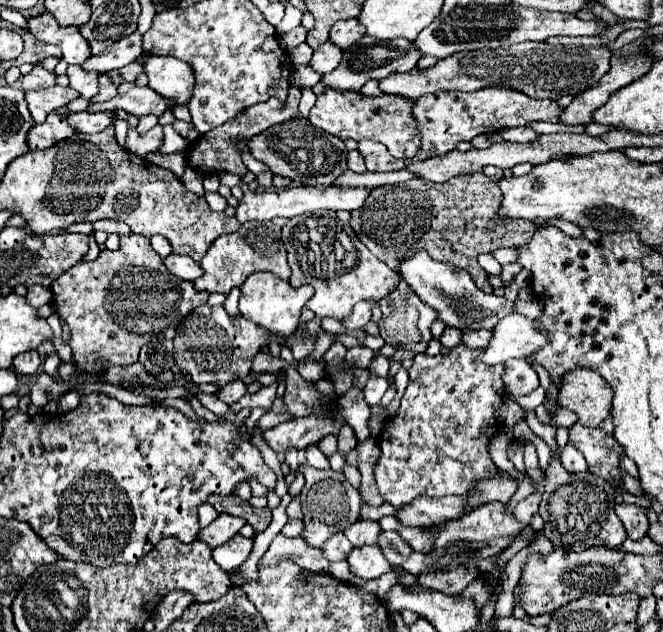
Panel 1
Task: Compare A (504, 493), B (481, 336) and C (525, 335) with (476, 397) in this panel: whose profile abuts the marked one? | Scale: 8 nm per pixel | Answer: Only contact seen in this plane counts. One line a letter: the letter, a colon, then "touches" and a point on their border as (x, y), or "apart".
A: touches (478, 480)
B: touches (471, 348)
C: touches (486, 362)

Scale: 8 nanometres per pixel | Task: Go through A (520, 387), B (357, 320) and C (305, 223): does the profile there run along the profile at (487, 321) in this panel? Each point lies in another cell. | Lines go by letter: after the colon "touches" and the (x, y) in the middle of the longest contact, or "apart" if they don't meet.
A: apart
B: apart
C: touches (399, 274)

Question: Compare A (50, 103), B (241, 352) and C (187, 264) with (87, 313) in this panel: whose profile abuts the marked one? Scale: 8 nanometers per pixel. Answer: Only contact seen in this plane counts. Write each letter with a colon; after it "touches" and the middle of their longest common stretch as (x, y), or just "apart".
A: apart
B: touches (185, 317)
C: touches (174, 274)

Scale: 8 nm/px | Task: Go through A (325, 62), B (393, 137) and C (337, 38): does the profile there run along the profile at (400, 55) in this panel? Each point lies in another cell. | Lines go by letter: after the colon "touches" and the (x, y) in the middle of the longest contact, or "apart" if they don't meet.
A: touches (337, 65)
B: touches (341, 90)
C: touches (352, 44)

